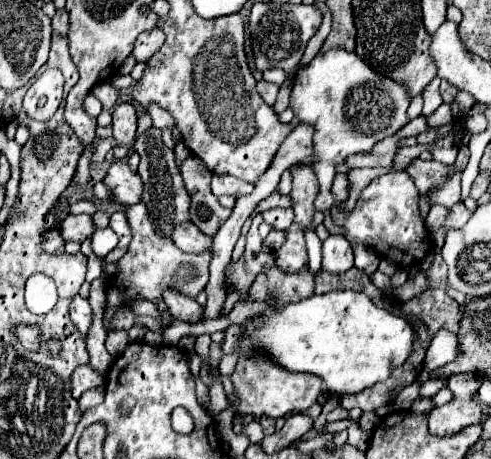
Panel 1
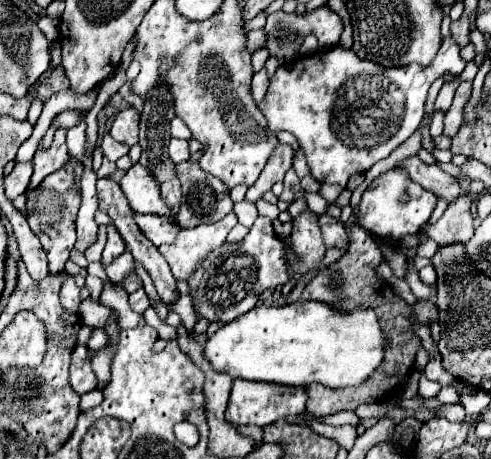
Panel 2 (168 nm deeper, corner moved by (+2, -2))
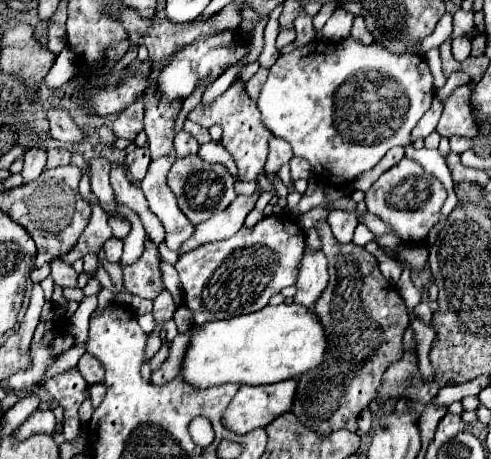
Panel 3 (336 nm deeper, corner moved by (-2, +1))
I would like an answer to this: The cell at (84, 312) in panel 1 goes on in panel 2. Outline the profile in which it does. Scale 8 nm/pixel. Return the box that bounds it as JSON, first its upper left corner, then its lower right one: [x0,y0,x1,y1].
[61,276,81,314]

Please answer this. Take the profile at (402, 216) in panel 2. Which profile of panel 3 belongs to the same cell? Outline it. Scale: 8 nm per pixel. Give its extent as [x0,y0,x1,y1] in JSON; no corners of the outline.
[365,157,447,243]

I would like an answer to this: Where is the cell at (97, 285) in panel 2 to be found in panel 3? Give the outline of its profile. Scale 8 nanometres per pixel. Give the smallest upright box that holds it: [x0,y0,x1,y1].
[71,295,97,345]

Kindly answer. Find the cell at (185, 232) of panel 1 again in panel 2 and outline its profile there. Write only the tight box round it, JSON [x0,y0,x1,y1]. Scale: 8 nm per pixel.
[133,214,181,248]

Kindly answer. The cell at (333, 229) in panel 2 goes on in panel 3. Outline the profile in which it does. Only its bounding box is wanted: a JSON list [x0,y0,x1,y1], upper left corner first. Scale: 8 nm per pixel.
[327,209,357,243]

